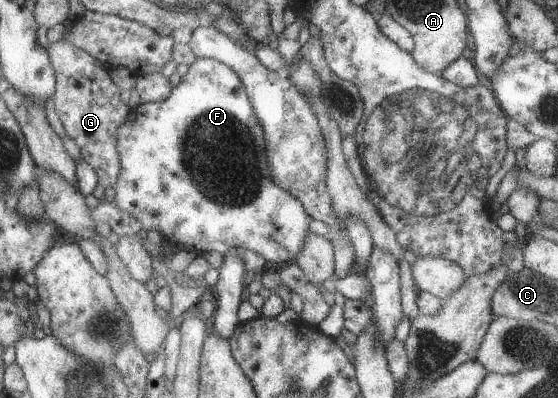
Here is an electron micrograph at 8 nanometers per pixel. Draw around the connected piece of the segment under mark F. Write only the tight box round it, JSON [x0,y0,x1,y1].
[113,57,314,265]

